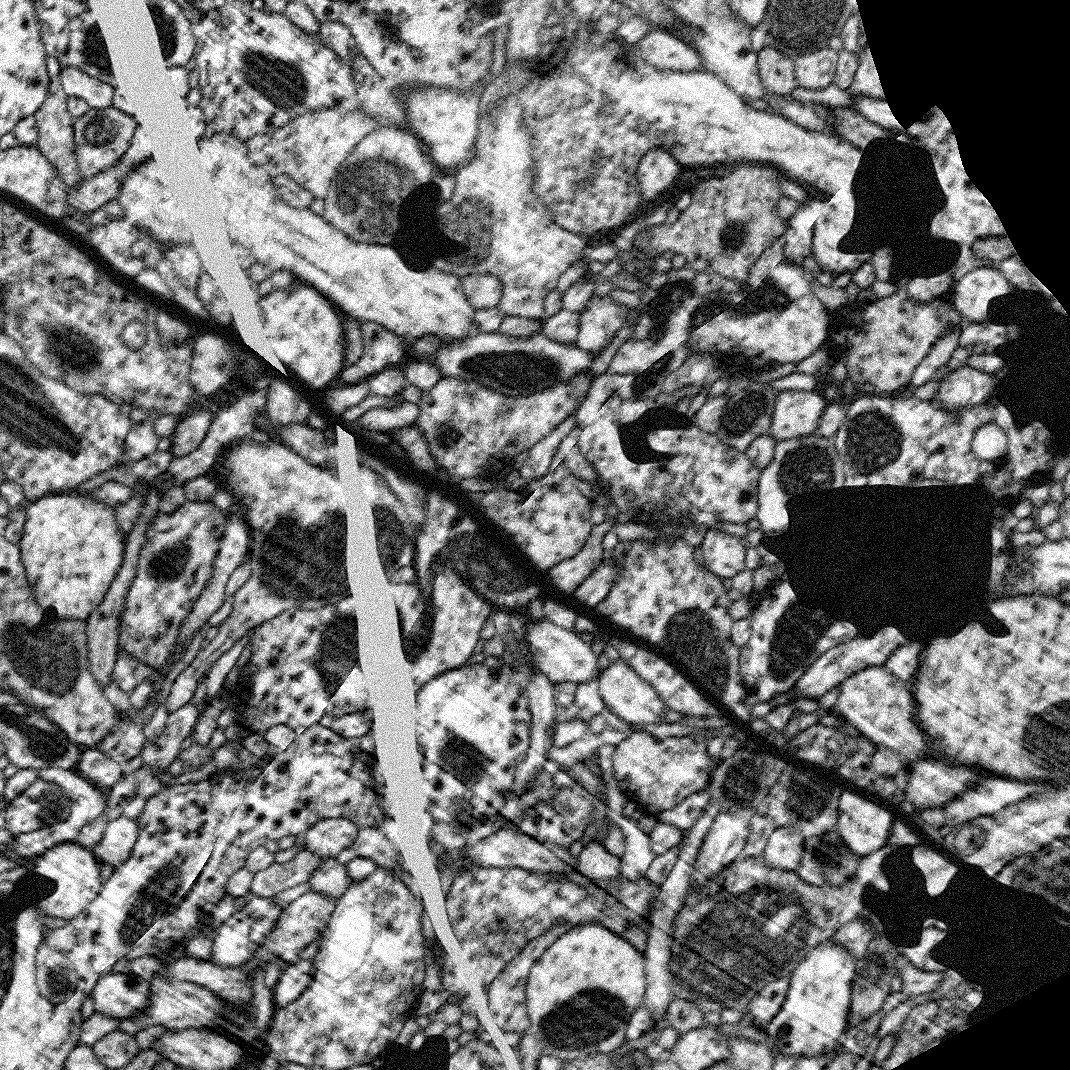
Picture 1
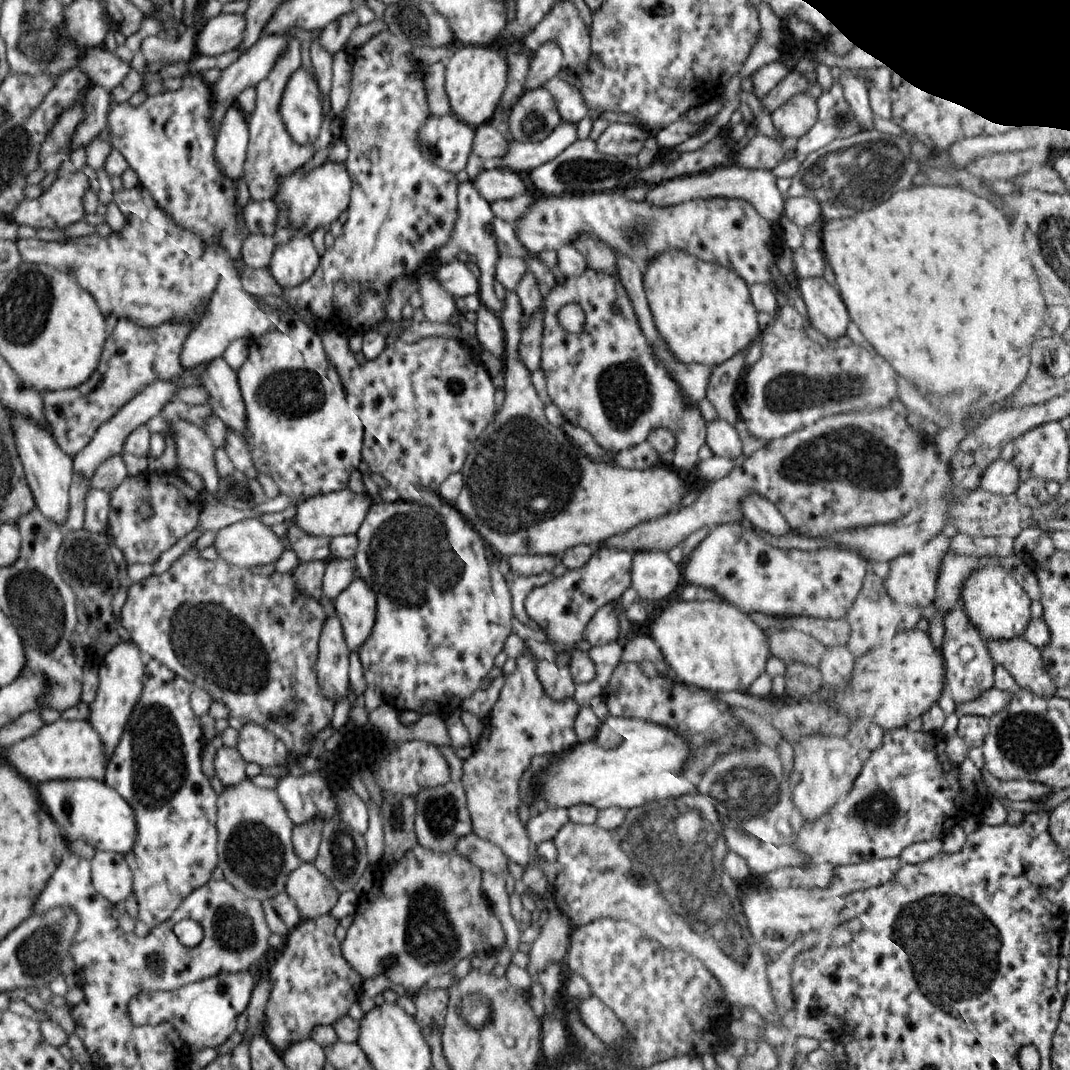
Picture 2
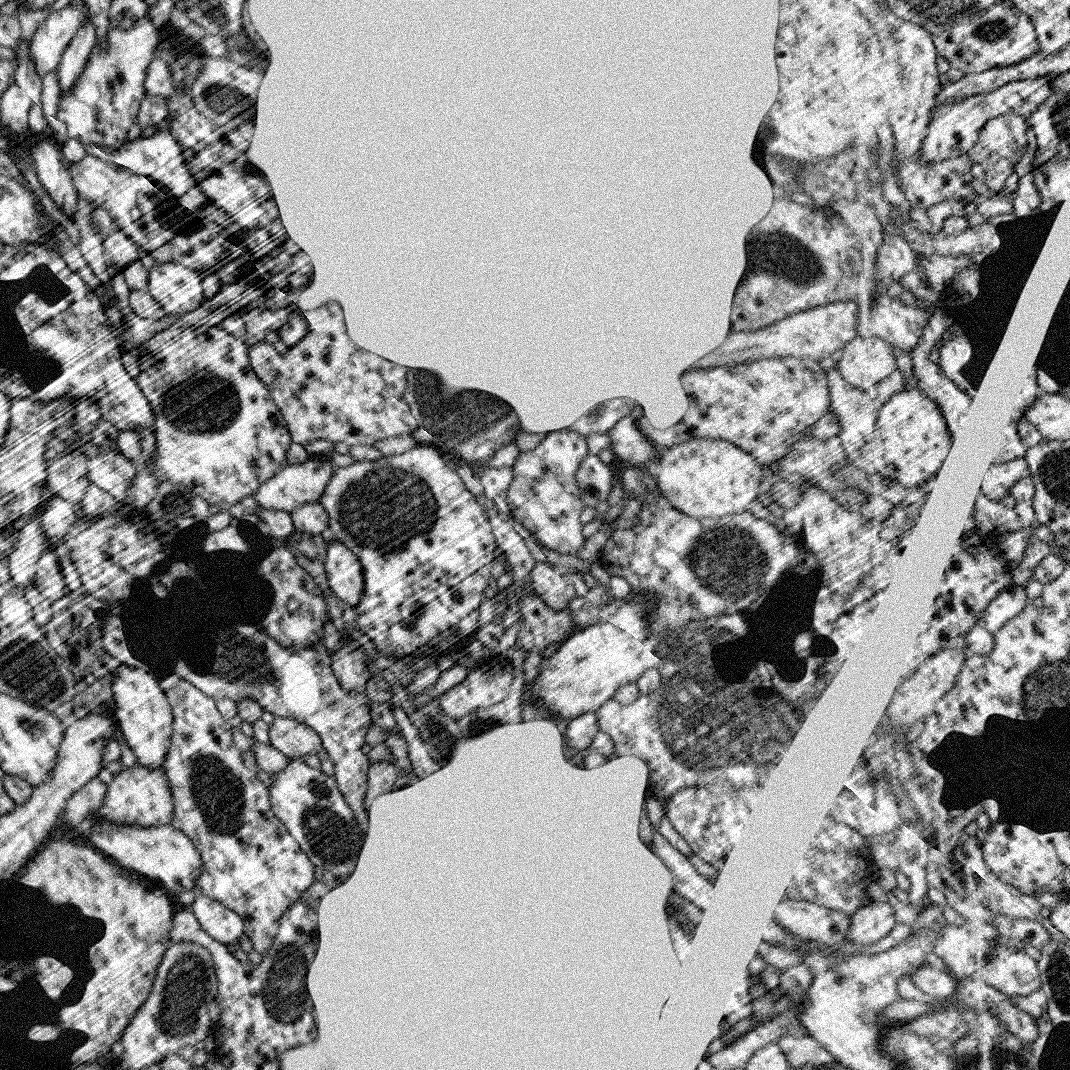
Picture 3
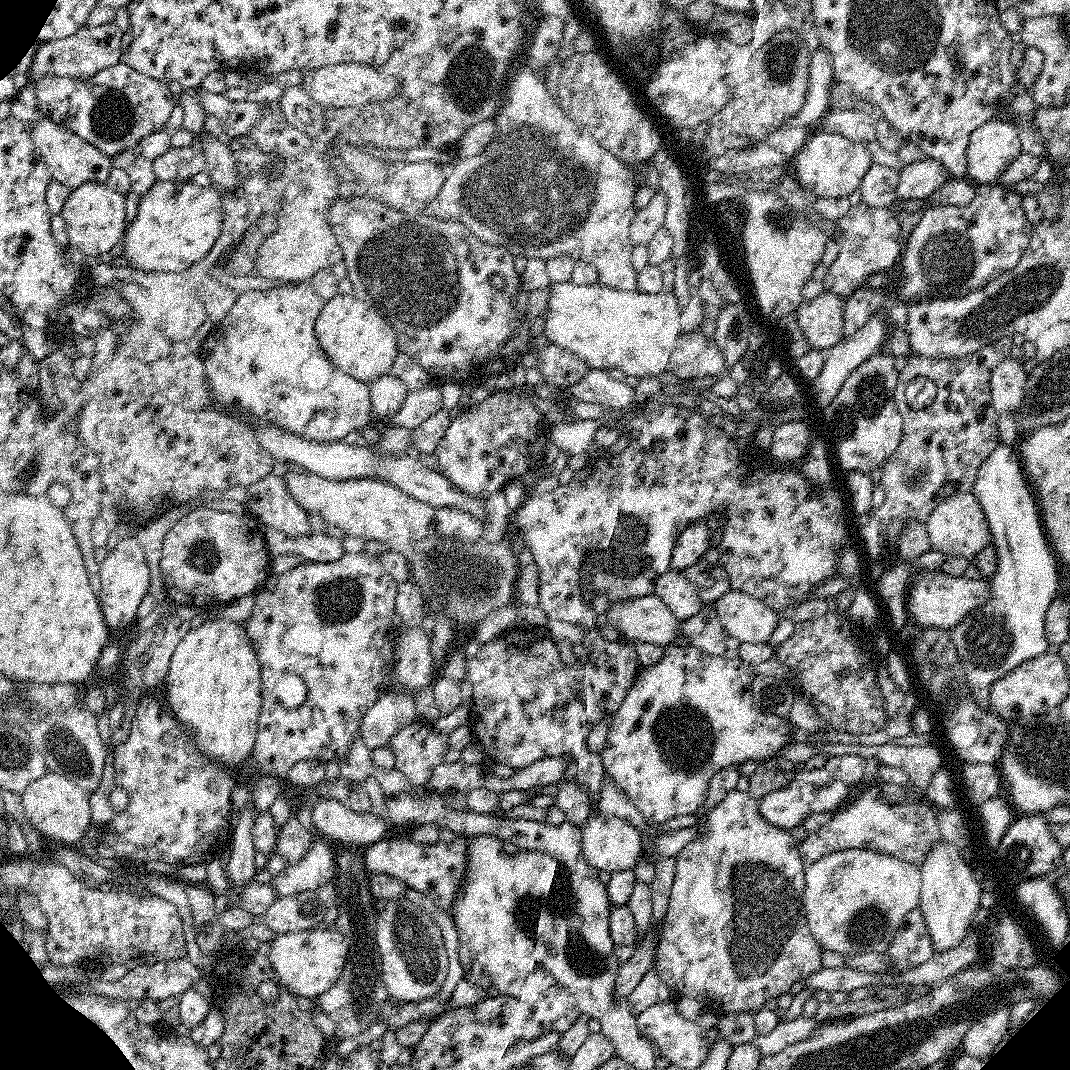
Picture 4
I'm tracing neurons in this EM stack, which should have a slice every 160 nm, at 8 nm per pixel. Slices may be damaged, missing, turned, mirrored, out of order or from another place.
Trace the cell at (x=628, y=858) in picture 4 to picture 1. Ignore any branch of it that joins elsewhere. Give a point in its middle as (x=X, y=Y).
(x=326, y=838)

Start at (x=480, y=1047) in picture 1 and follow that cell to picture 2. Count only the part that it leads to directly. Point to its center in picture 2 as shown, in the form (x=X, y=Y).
(x=61, y=207)

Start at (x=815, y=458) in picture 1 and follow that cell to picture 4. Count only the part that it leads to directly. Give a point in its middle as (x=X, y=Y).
(x=865, y=430)

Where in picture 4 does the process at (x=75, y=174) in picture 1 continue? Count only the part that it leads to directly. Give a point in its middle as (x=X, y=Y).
(x=71, y=162)

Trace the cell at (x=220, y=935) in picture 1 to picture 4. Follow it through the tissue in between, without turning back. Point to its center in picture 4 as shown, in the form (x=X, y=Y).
(x=477, y=1049)

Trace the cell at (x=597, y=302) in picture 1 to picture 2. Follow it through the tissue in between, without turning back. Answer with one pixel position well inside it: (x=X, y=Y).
(x=484, y=853)

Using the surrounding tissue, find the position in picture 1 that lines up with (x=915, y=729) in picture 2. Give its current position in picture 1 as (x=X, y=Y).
(x=216, y=122)

